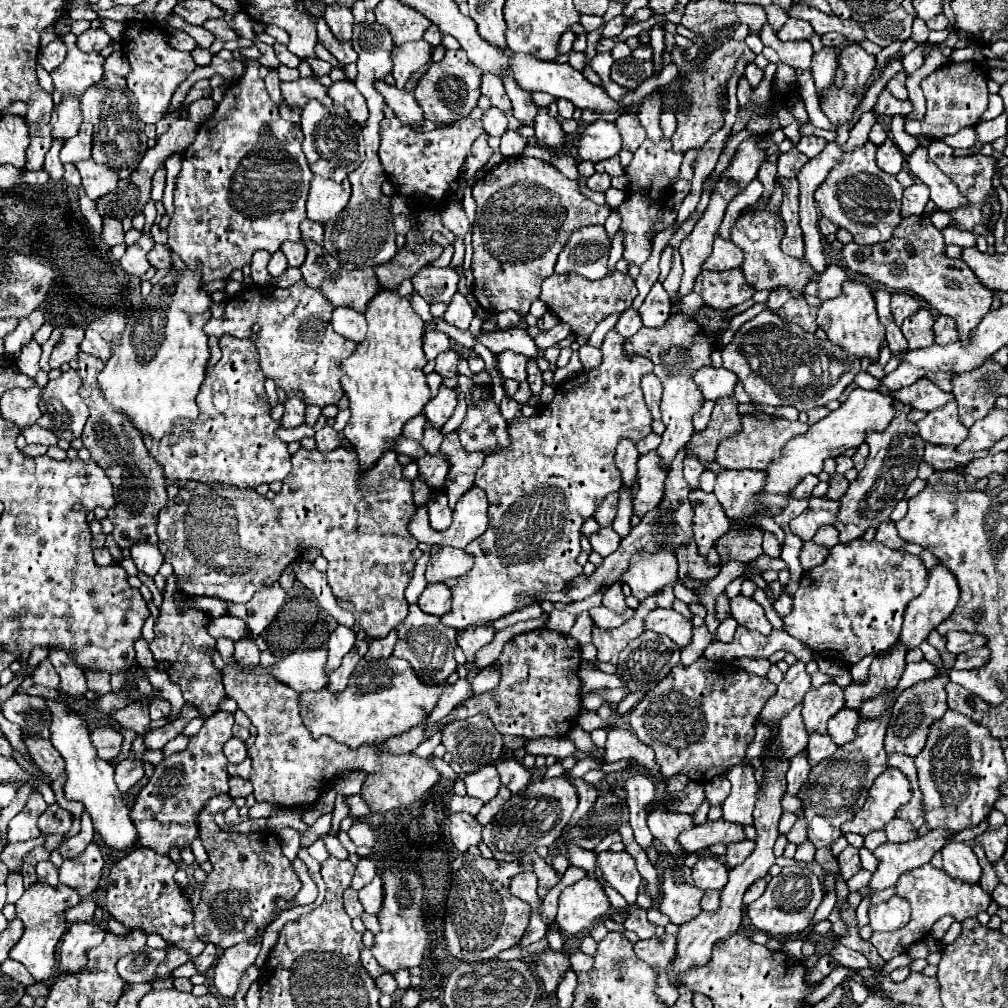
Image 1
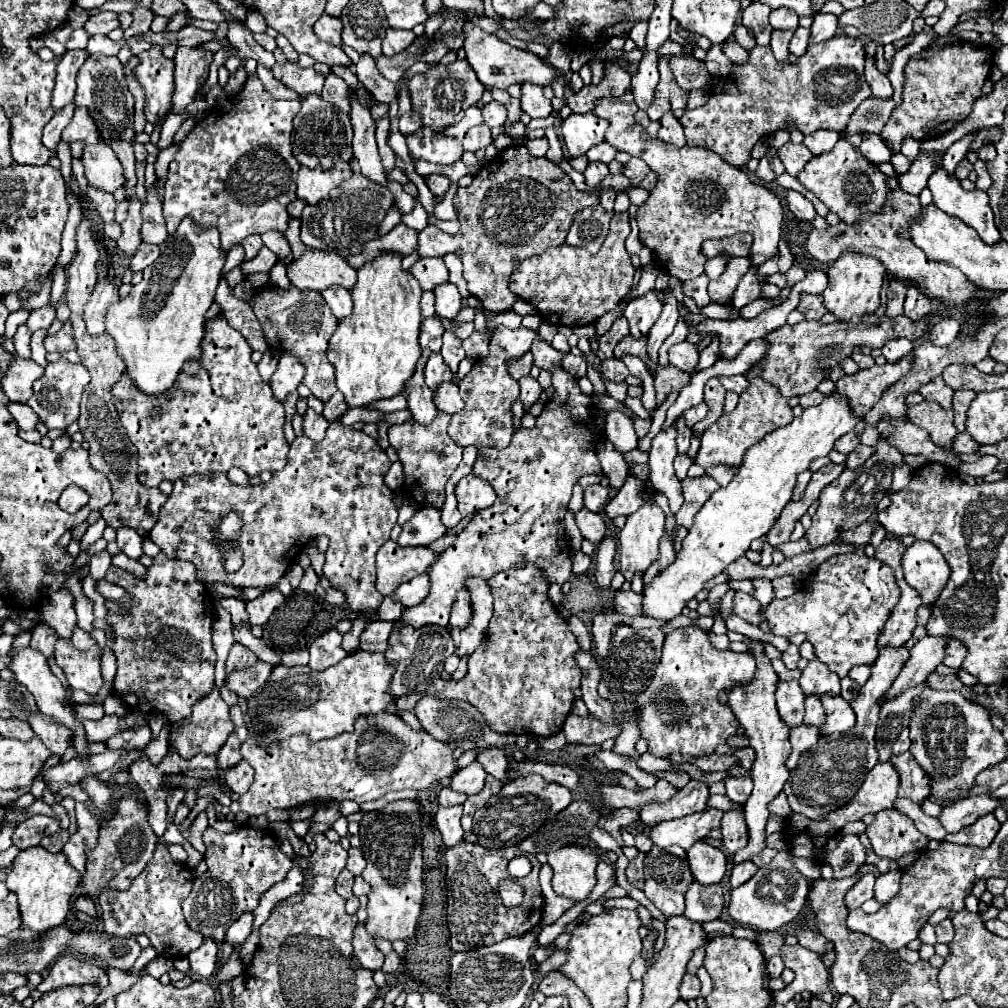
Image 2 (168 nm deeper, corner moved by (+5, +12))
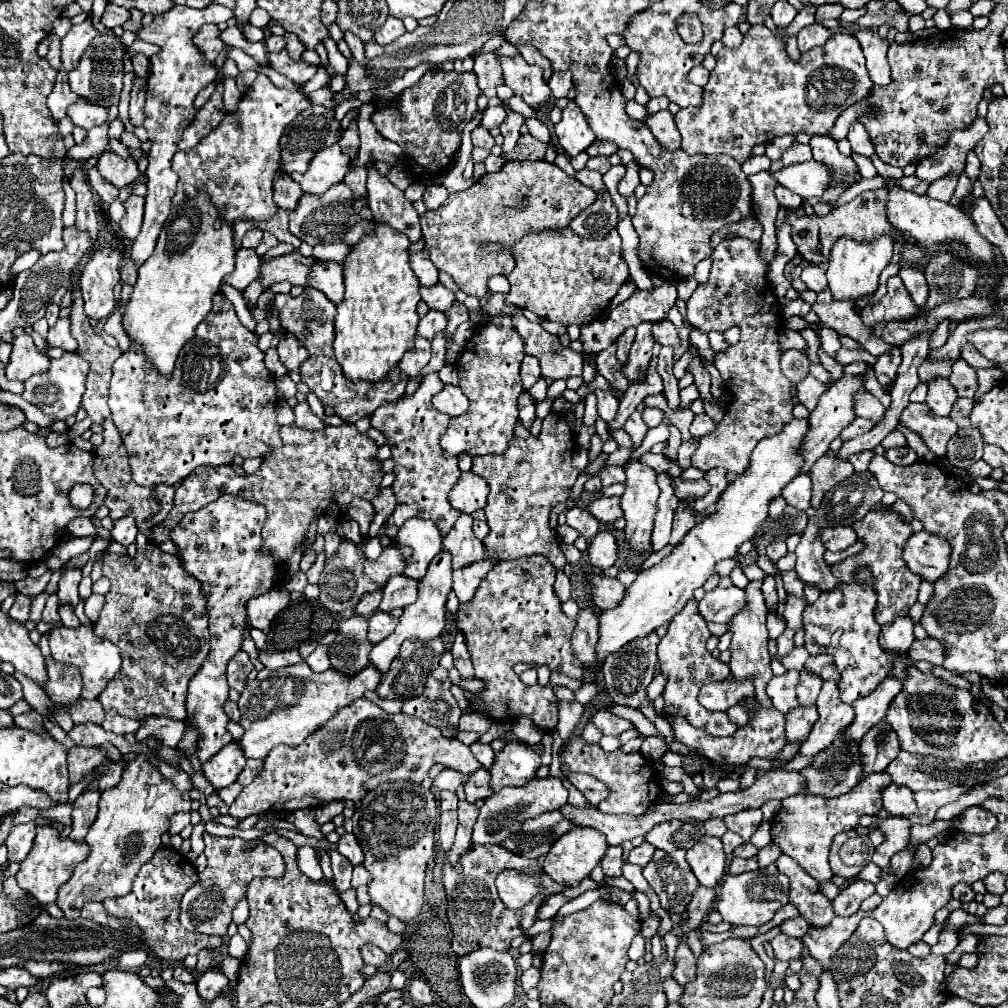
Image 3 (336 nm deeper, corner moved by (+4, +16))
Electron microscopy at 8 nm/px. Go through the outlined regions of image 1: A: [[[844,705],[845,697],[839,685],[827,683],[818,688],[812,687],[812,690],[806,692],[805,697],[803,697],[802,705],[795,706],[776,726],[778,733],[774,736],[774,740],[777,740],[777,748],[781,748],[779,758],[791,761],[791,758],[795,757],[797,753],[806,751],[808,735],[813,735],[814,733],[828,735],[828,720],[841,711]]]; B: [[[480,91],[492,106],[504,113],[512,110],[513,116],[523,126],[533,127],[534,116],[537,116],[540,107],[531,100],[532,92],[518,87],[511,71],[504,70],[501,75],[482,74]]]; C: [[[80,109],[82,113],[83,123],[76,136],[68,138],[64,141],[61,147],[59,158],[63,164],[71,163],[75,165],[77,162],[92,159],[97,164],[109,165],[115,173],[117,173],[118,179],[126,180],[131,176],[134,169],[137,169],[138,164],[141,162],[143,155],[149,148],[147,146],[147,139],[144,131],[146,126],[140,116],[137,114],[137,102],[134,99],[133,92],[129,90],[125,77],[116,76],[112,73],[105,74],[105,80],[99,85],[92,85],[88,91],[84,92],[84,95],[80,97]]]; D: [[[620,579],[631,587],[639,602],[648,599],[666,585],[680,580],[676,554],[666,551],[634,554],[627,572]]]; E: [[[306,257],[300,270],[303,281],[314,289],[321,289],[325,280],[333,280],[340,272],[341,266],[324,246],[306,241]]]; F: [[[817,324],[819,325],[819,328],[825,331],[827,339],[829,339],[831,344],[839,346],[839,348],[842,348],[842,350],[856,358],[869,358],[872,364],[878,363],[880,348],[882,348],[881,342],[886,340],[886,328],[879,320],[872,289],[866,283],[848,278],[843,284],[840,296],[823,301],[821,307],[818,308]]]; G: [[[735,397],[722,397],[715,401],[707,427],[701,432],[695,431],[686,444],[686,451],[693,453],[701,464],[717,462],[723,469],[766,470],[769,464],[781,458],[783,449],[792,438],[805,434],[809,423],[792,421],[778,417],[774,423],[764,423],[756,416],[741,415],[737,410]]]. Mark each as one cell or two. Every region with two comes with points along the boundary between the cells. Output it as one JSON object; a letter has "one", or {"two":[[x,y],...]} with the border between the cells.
{"A":{"two":[[802,705],[802,721],[808,734]]},"B":{"two":[[500,75],[505,92],[512,109]]},"C":{"two":[[83,123],[88,122],[92,128],[91,158]]},"D":"one","E":"one","F":"one","G":{"two":[[742,416],[740,419],[740,430],[724,439],[717,446],[715,459]]}}

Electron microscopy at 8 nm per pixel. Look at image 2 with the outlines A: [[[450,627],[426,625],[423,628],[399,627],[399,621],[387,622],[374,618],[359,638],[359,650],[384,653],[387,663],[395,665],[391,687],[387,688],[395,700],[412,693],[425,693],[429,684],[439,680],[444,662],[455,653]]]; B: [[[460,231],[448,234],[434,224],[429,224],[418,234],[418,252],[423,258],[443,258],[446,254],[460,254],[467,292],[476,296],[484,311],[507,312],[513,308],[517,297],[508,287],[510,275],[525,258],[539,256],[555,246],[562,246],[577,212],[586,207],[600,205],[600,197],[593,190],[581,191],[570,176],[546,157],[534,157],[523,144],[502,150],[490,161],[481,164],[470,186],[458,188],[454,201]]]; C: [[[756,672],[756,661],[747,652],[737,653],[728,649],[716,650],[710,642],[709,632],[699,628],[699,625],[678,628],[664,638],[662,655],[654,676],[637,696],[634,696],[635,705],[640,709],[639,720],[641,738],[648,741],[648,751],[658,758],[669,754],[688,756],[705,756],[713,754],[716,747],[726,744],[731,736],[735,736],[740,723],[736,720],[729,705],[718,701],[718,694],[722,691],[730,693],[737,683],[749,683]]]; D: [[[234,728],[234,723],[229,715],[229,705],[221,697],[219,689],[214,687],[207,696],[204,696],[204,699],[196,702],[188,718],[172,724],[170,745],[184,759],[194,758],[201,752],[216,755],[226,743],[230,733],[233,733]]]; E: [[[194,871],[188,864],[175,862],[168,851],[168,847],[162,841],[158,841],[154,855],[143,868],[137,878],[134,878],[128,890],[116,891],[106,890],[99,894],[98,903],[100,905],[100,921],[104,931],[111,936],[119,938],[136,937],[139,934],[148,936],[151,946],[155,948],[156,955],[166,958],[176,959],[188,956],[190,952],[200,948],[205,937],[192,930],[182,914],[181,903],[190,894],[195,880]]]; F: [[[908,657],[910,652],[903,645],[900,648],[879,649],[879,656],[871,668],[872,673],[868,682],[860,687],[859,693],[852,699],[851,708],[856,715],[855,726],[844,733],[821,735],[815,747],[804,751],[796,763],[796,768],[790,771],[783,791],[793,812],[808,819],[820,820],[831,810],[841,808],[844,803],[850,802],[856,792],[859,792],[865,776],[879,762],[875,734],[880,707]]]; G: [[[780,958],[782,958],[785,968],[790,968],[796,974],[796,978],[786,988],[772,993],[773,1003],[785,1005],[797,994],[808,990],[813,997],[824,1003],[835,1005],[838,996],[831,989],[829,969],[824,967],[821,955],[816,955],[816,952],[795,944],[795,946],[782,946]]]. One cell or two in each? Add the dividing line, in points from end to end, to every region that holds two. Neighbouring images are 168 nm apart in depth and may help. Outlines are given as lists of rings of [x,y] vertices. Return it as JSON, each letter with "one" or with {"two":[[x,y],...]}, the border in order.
{"A":{"two":[[395,623],[389,633],[384,653]]},"B":"one","C":"one","D":"one","E":"one","F":"one","G":"one"}

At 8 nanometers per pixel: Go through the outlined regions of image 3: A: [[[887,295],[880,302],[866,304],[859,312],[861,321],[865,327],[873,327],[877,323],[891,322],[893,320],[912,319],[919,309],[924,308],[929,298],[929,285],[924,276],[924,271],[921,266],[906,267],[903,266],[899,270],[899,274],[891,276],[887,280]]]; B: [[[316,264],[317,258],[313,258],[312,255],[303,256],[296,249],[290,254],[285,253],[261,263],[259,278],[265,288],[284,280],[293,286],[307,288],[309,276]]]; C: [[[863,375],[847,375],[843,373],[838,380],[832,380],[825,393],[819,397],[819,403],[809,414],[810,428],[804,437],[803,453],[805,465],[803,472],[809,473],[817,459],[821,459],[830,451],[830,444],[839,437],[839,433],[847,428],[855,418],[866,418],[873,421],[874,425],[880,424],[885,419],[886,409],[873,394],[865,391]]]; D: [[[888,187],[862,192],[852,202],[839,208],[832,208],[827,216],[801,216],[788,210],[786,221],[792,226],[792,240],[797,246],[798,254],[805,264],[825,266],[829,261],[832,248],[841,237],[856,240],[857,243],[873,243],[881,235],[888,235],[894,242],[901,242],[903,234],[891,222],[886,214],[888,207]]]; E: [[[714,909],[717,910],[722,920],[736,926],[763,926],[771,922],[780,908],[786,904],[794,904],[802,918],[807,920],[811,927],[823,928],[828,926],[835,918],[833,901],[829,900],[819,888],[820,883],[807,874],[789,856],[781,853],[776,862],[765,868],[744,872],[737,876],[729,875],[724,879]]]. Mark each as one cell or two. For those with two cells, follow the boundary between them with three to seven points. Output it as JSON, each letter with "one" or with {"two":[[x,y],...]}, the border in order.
{"A":{"two":[[899,275],[912,301],[919,308]]},"B":"one","C":{"two":[[864,391],[855,398],[855,413],[858,416]]},"D":"one","E":{"two":[[775,862],[776,866],[791,882],[791,889],[788,893],[790,901]]}}

